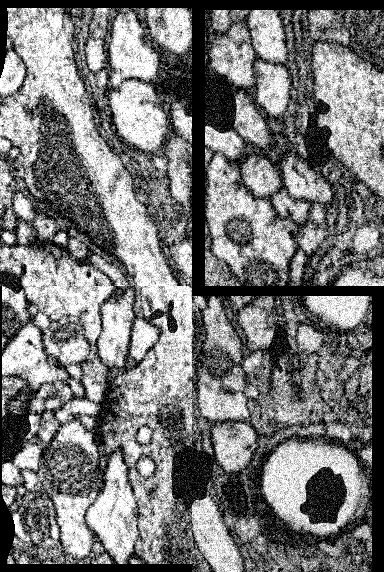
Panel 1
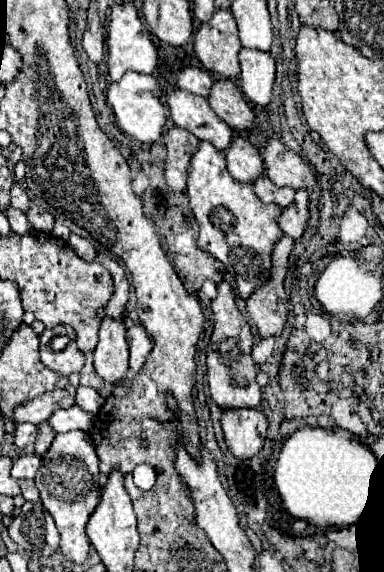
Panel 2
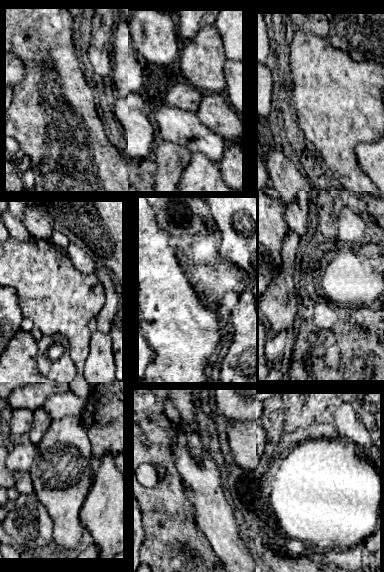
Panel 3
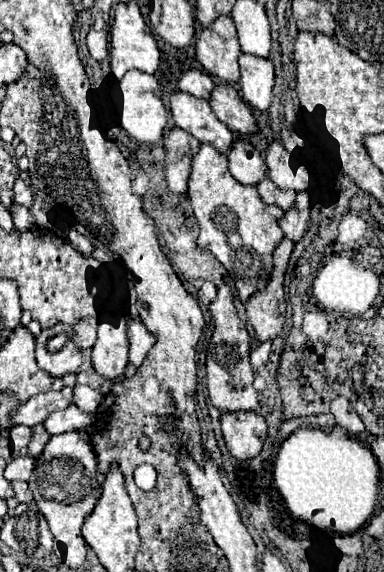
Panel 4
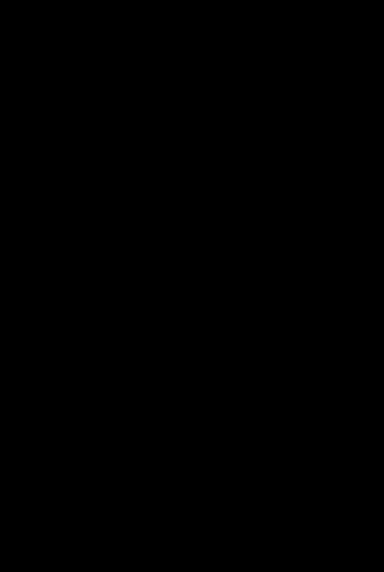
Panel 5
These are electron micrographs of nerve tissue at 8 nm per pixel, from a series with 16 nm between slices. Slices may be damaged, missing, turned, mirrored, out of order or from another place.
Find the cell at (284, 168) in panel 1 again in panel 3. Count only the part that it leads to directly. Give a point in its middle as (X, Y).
(284, 177)

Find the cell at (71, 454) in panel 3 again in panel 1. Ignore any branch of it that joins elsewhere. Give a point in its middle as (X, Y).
(73, 476)

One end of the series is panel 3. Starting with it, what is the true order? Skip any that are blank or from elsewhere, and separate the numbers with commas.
3, 2, 4, 1

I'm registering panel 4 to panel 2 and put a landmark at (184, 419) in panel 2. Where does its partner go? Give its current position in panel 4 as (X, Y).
(185, 418)

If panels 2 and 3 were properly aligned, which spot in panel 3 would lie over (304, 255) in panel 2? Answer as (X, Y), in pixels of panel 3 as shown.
(310, 252)

